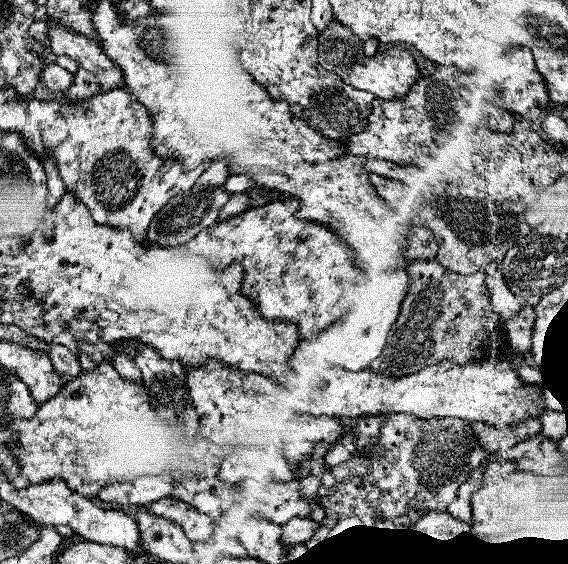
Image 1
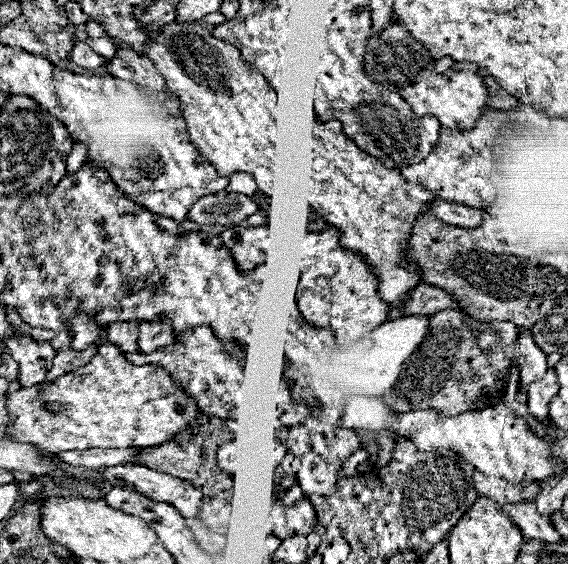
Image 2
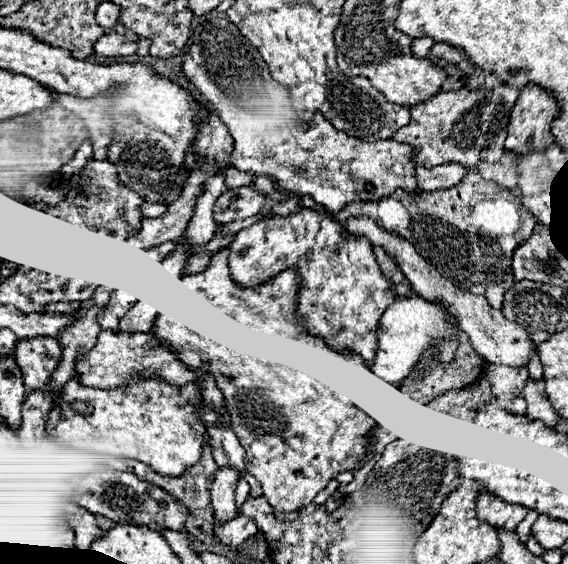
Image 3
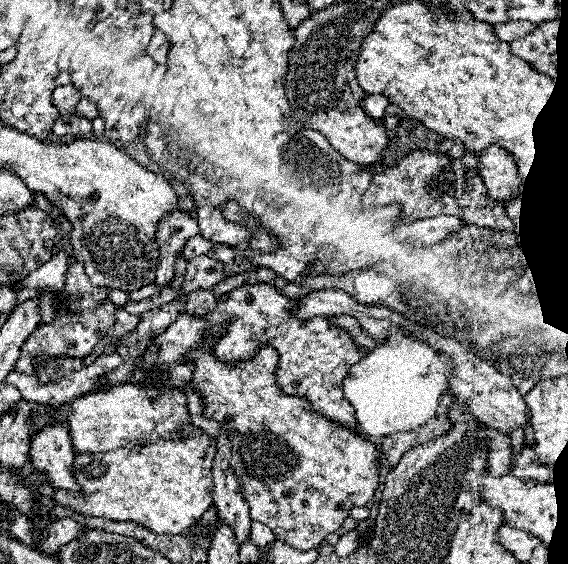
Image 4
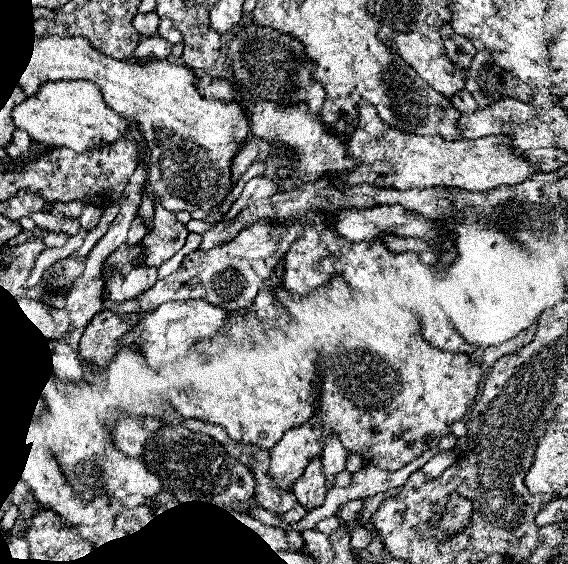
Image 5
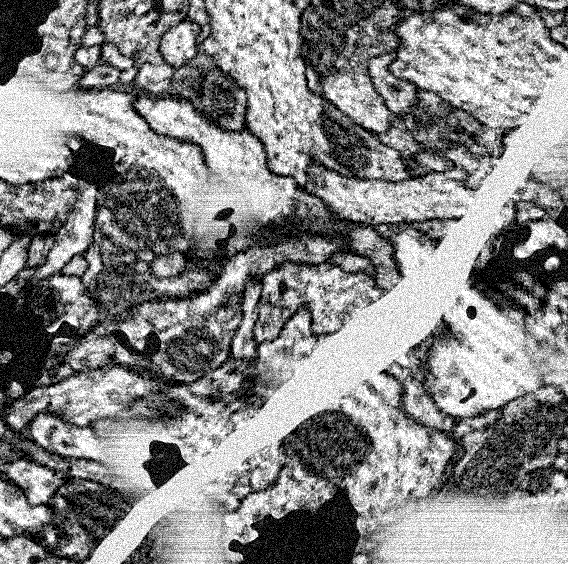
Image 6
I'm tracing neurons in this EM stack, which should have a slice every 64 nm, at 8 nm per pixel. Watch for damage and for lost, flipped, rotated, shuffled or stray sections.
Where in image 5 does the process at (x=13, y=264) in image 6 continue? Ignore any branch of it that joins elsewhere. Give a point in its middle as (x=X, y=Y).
(x=48, y=259)

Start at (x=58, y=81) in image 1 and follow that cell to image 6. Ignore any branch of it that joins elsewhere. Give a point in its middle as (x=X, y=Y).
(x=101, y=77)

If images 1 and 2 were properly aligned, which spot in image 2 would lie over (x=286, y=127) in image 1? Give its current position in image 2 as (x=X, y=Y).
(x=337, y=147)

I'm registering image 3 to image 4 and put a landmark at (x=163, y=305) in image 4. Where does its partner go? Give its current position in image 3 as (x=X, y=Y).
(x=187, y=231)

